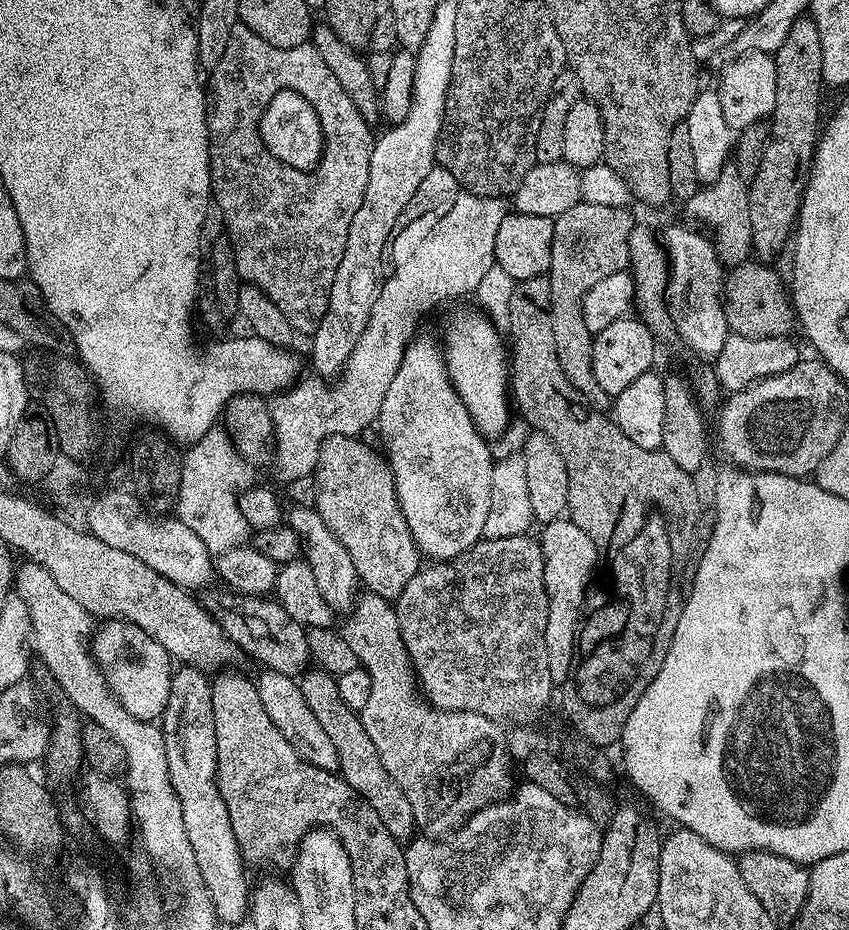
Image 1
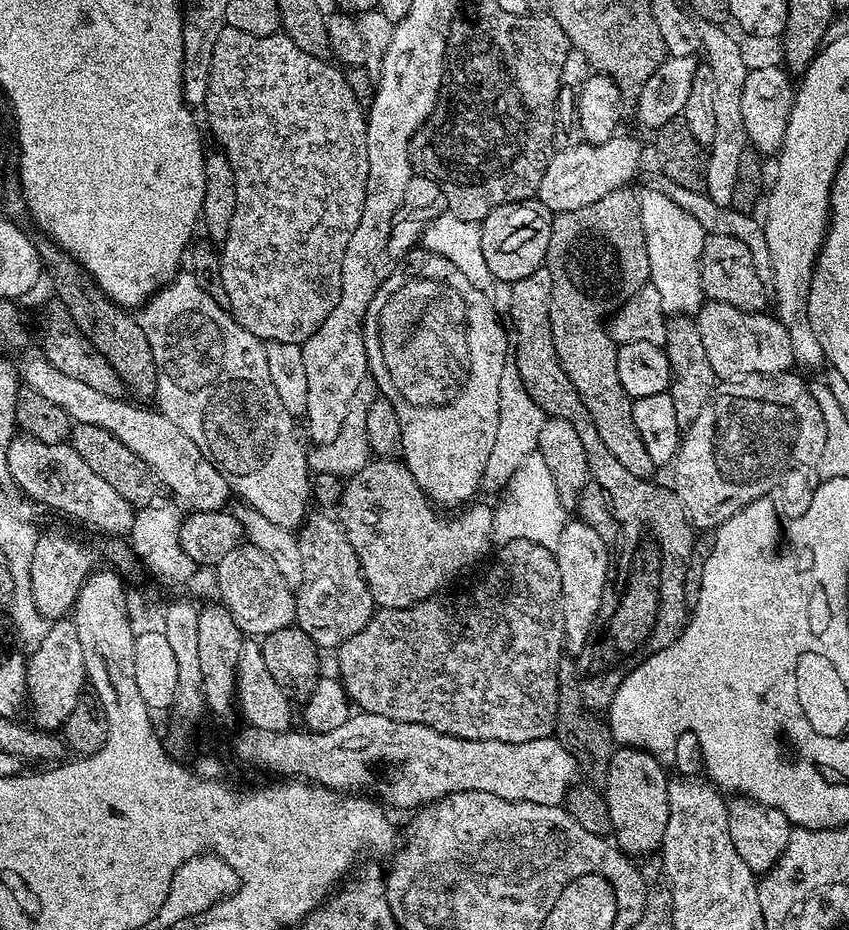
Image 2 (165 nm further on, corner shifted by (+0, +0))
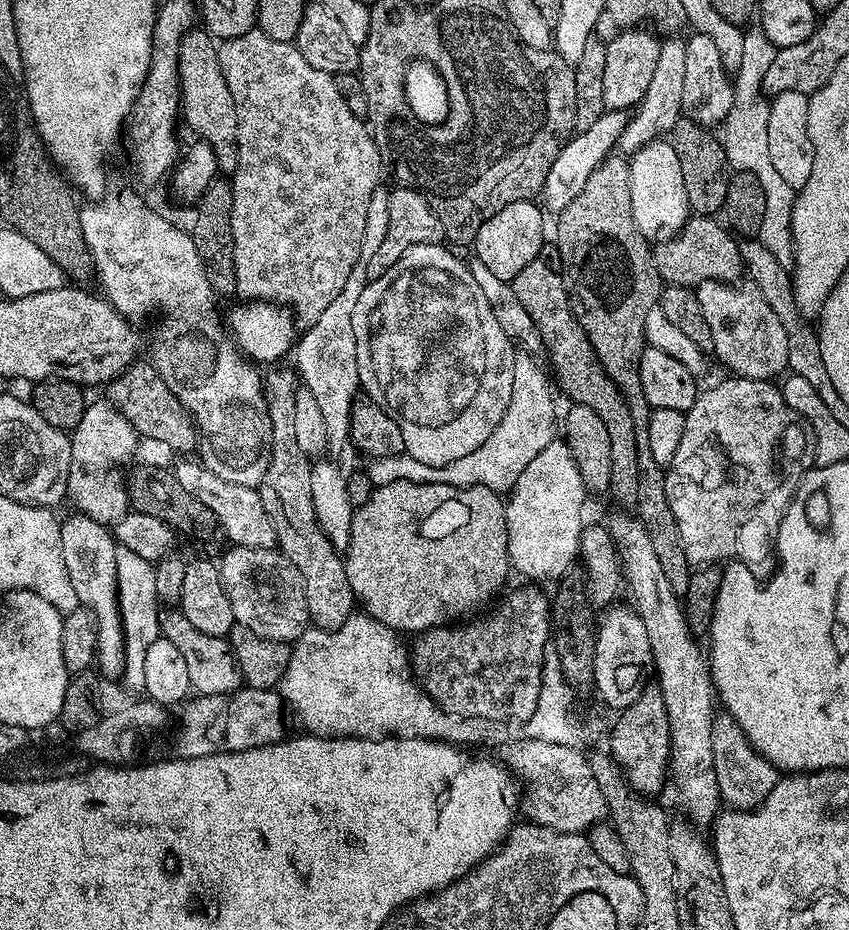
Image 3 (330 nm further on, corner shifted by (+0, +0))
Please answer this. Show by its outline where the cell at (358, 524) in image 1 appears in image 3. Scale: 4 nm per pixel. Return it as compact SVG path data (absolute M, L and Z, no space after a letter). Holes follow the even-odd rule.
M393 482L390 486L373 487L370 498L360 508L352 513L350 526L350 542L343 557L346 578L352 587L352 594L357 605L360 604L365 613L372 619L382 622L387 628L393 628L398 634L416 632L423 634L430 628L443 628L451 625L459 616L475 610L479 604L484 604L504 584L504 579L510 573L508 563L508 535L506 534L505 501L501 493L476 485L469 488L455 488L452 485L426 485L418 482Z

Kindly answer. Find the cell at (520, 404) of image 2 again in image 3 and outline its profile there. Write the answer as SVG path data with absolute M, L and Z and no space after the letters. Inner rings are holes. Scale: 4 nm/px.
M523 350L516 352L513 389L506 414L494 428L493 434L477 450L444 467L429 466L405 452L388 455L388 464L384 464L384 468L388 468L388 483L406 481L426 485L452 485L455 488L480 485L501 494L510 492L531 459L555 439L558 430L558 412L556 416L550 392L552 386L547 373L544 374L535 360L531 353Z

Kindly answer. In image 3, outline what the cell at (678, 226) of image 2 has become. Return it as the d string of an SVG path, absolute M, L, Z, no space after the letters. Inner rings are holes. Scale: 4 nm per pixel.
M664 138L652 140L646 146L631 153L628 169L630 170L630 206L634 222L644 239L649 242L663 242L675 236L688 221L690 209L686 198L686 182L682 182L682 165L678 163L678 154L674 154L674 146Z

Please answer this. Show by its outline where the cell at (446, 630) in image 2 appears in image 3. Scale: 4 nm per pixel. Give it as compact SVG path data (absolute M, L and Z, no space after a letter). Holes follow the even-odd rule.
M539 587L516 588L496 608L493 616L484 616L465 628L445 626L430 628L419 637L416 656L414 652L414 672L418 683L432 701L442 710L485 722L493 720L504 724L507 720L523 722L529 720L538 706L540 687L544 681L544 657L550 652L552 635L552 609L547 595L539 592Z

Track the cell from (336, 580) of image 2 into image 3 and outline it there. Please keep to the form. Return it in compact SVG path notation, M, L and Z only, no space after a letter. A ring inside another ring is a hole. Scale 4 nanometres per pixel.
M276 366L263 377L264 401L268 407L272 443L268 446L268 465L258 491L270 522L274 522L274 534L279 551L284 553L304 583L308 619L317 628L340 628L342 622L354 612L352 587L346 578L344 561L338 550L326 538L318 526L314 514L314 502L310 498L310 457L302 454L294 434L294 398L298 376L291 367Z

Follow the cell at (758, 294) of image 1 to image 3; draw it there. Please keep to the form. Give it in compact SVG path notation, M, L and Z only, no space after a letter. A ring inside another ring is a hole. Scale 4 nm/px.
M689 215L675 236L652 248L652 261L665 285L680 284L683 288L692 288L703 280L736 282L745 275L737 237L719 219L710 216Z

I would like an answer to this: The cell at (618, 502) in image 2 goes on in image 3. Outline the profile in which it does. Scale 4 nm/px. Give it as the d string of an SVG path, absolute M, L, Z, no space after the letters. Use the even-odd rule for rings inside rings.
M545 243L538 250L536 258L523 270L518 270L516 277L510 281L514 294L536 324L543 351L548 351L555 387L560 387L569 396L567 399L571 403L590 406L590 410L594 410L594 414L602 418L606 434L610 434L610 492L616 495L616 500L620 503L617 505L635 505L640 469L636 462L636 427L630 418L628 403L624 401L615 382L602 370L600 360L594 354L594 346L590 346L590 338L586 338L586 332L572 313L572 303L564 289L564 280L557 265L553 263L560 258L555 243ZM548 260L552 260L552 264Z

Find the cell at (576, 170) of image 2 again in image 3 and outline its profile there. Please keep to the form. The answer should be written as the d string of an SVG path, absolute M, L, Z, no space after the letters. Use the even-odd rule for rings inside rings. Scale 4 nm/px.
M672 34L660 45L658 66L654 66L654 74L650 77L650 90L646 90L640 103L631 113L624 133L618 141L621 153L631 154L646 146L652 140L667 137L672 127L682 118L682 89L684 72L686 71L686 39L683 35Z

